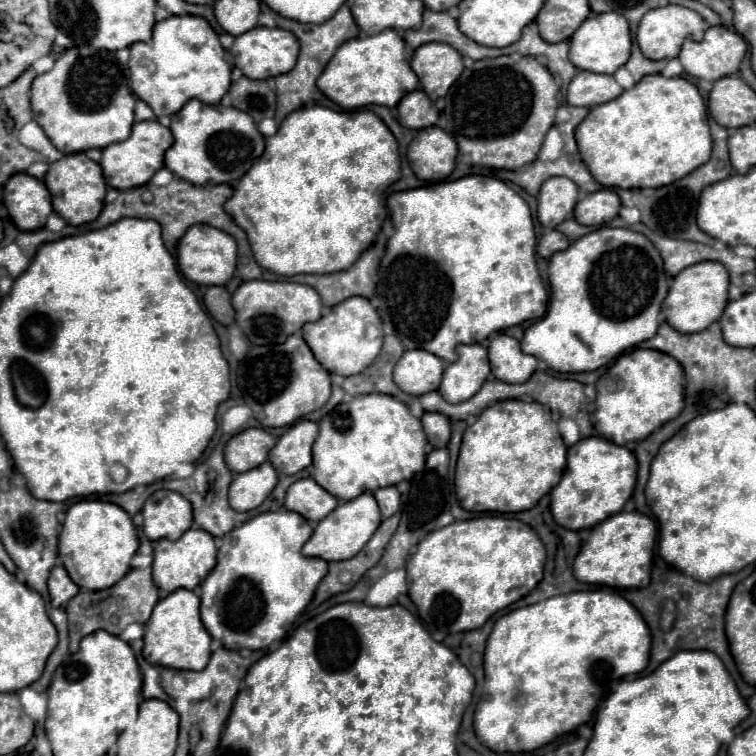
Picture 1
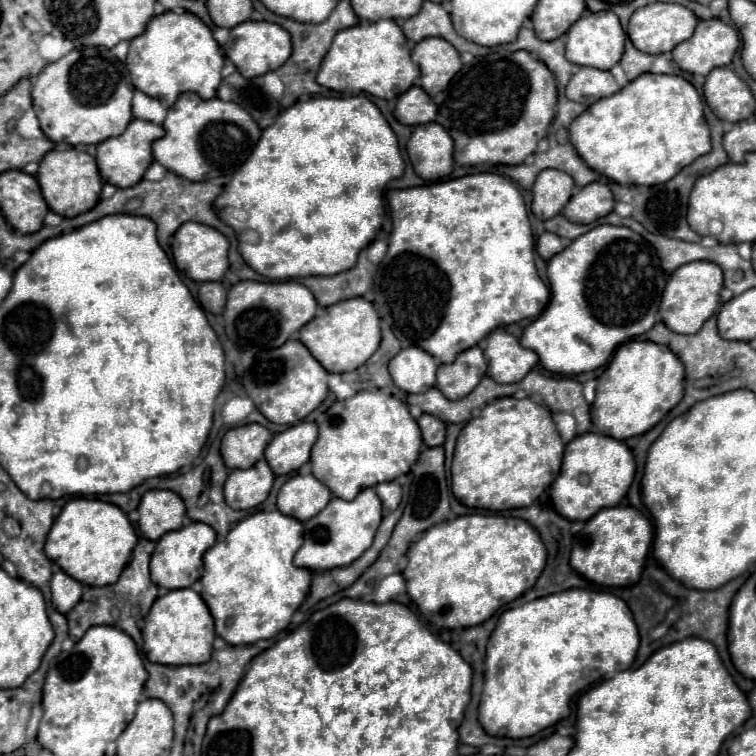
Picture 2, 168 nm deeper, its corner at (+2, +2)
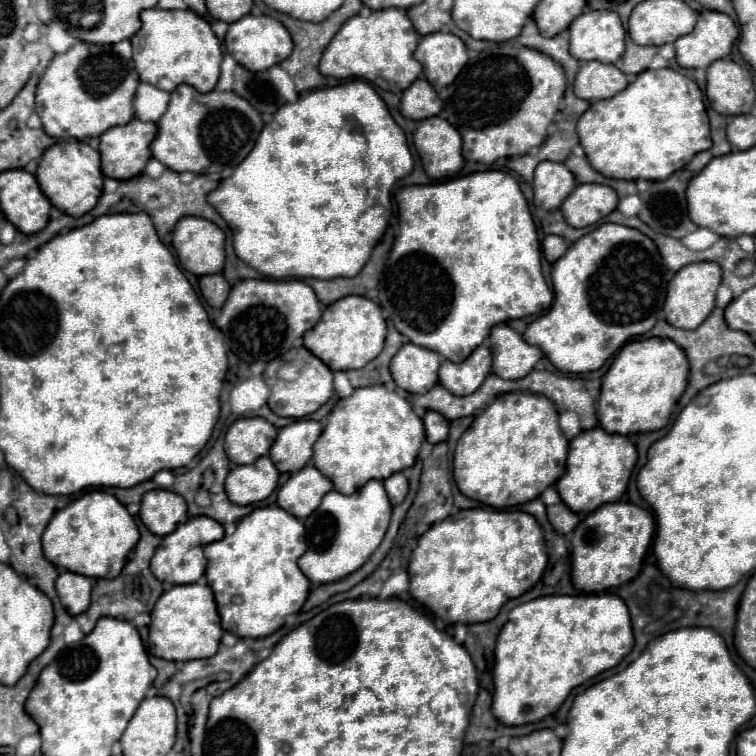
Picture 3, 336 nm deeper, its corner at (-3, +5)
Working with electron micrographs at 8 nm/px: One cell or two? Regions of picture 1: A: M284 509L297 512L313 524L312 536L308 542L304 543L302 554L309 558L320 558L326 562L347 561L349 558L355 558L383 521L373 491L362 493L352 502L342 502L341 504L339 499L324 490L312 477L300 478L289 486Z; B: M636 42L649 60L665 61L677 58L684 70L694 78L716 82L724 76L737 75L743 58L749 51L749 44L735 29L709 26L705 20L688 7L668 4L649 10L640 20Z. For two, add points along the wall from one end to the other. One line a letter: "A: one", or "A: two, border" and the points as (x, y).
A: two, border (339, 503), (325, 517), (313, 524)
B: two, border (709, 26), (697, 41), (689, 37), (681, 45), (677, 57)

